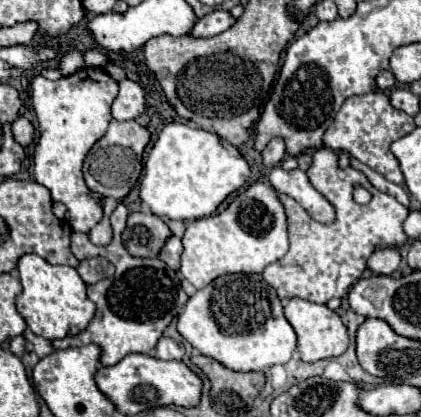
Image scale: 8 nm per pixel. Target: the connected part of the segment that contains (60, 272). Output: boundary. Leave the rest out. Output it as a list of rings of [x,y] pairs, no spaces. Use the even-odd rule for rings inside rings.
[[[30,253],[20,257],[18,271],[24,291],[16,297],[16,307],[34,335],[62,339],[76,335],[88,327],[96,313],[96,305],[86,297],[86,285],[76,269],[66,265],[50,265],[42,257]]]

